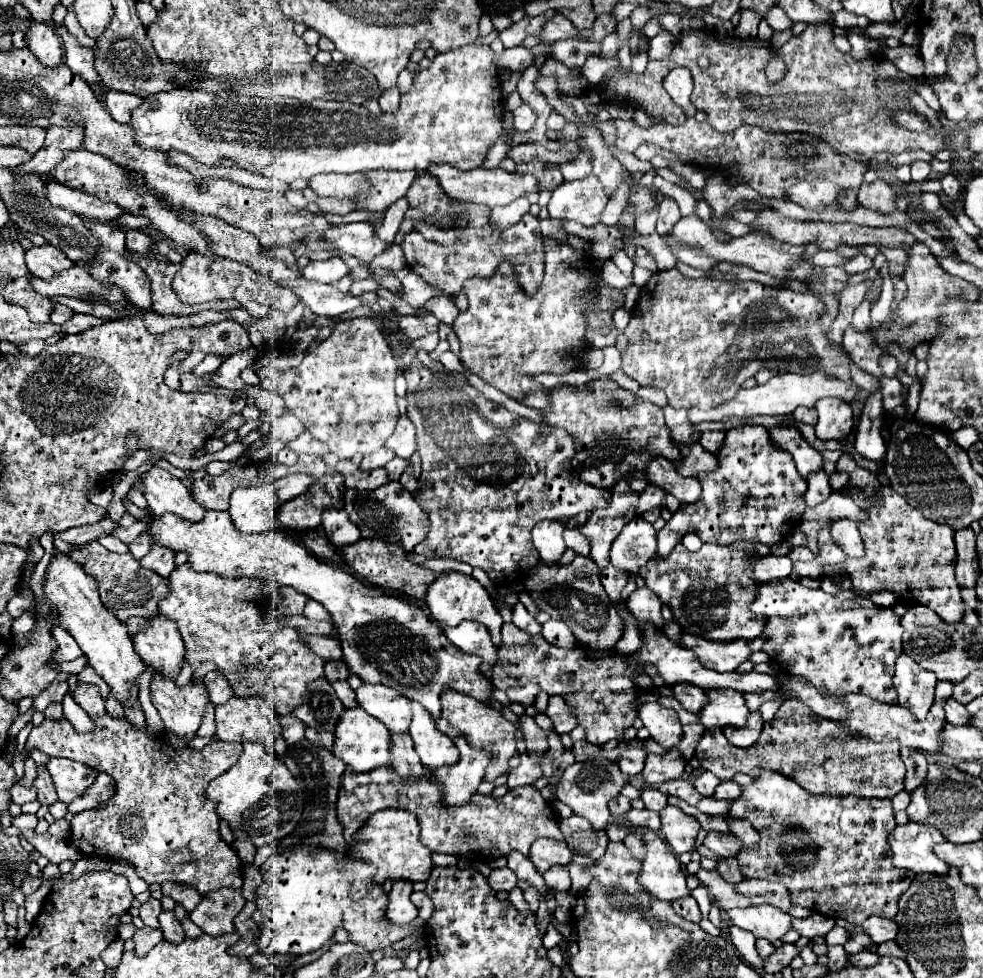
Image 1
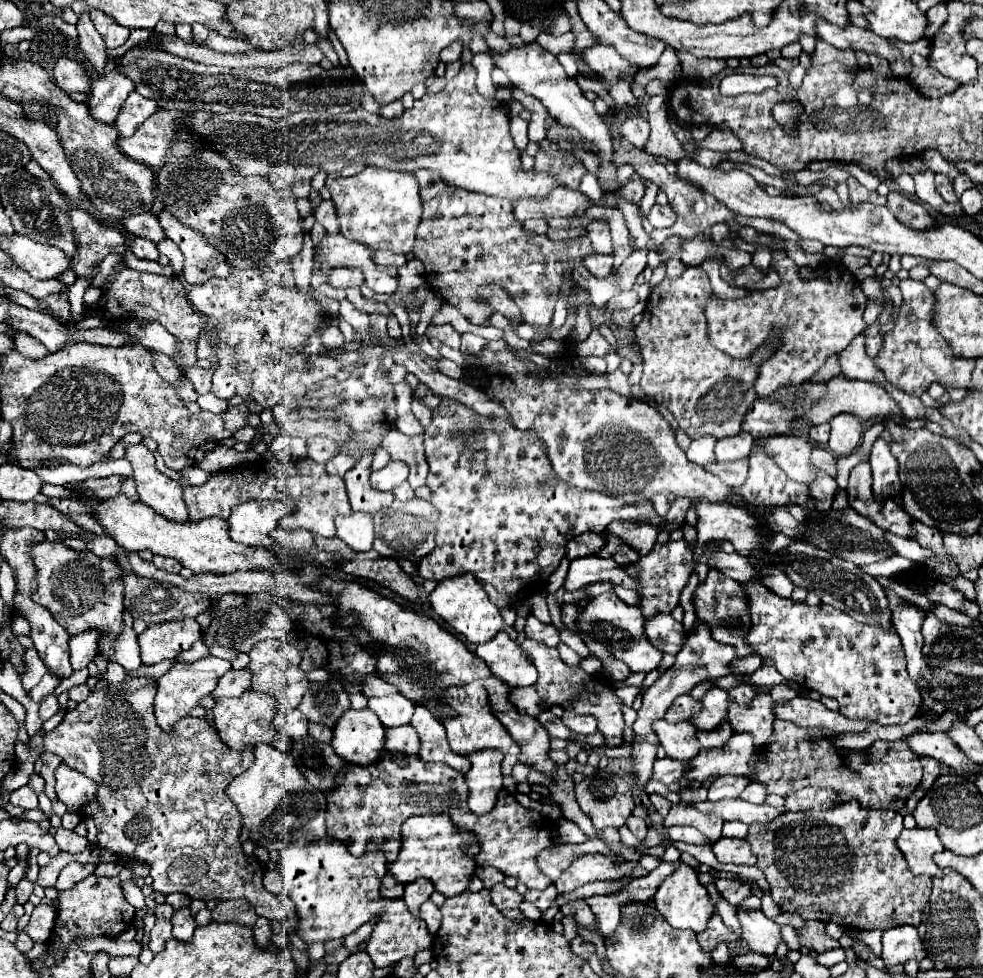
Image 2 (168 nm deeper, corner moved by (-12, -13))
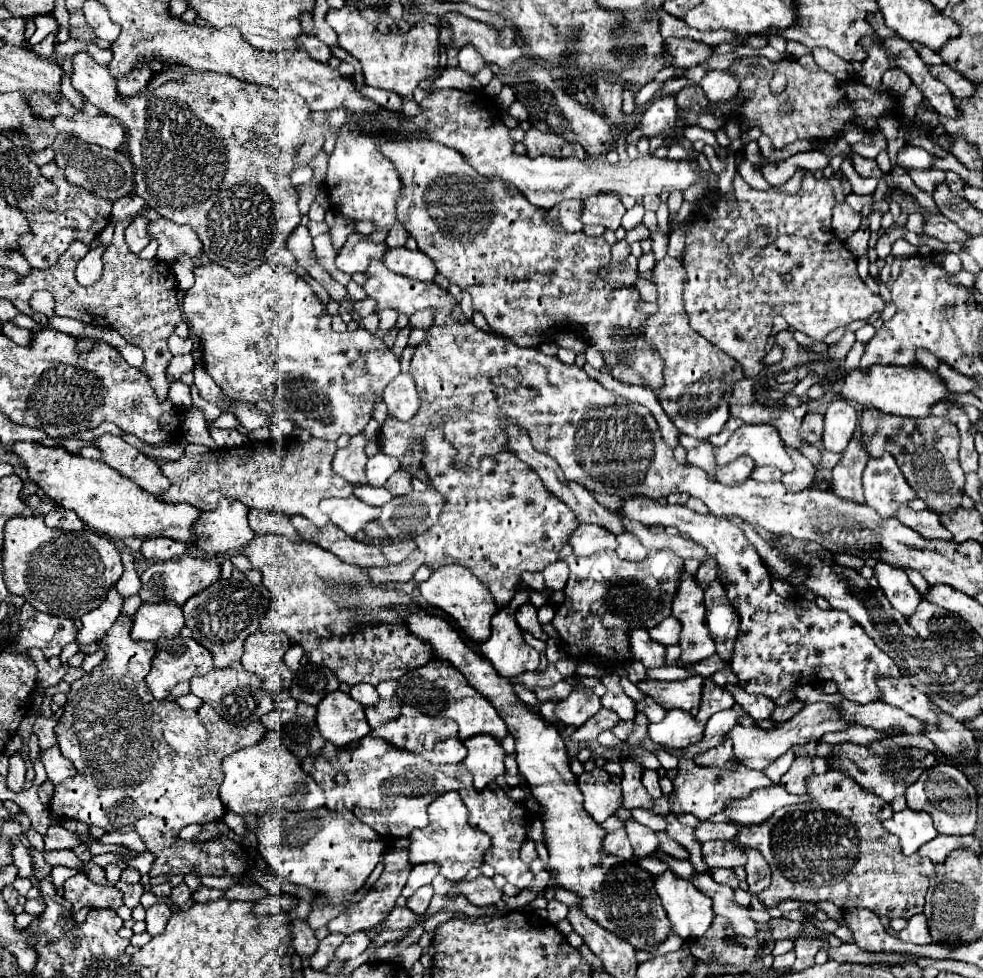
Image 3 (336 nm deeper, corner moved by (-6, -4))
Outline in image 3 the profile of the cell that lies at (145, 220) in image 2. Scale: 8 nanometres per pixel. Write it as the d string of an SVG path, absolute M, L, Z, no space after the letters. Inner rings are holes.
M161 218L157 222L151 222L149 234L159 242L159 258L163 262L175 264L179 256L189 256L189 258L203 256L201 240L197 238L191 226L177 226L175 222Z

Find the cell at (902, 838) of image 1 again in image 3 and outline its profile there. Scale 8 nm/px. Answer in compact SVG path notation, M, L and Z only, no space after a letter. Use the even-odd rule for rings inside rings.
M901 810L895 812L889 820L883 822L883 826L899 836L903 854L915 854L921 844L933 840L937 836L937 830L933 828L933 820L925 812L915 812L915 810Z

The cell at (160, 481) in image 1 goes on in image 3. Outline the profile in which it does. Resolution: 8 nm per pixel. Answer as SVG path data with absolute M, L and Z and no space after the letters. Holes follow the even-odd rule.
M103 434L93 440L93 446L101 450L101 460L115 468L121 476L131 478L137 486L153 496L161 496L163 490L169 488L169 480L161 474L159 466L149 460L143 452L129 446L123 438L113 434Z

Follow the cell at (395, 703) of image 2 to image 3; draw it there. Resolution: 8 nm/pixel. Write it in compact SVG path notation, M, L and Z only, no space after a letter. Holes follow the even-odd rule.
M357 684L357 686L351 686L351 698L357 700L359 704L363 706L371 706L373 702L379 700L379 694L375 692L375 686L369 686L369 684Z

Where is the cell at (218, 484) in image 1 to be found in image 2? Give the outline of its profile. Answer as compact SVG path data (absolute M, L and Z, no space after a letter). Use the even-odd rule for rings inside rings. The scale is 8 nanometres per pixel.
M279 459L262 461L255 467L255 463L245 463L239 467L233 467L229 471L219 471L209 477L209 481L201 487L185 487L185 503L189 507L189 515L193 521L219 517L229 519L229 513L235 505L241 505L245 501L284 501L295 499L297 511L291 515L285 515L279 525L283 529L307 529L321 537L335 537L335 517L337 515L351 515L353 509L349 505L343 479L337 475L329 475L323 471L323 465L319 465L313 459L301 459L293 463L283 463Z

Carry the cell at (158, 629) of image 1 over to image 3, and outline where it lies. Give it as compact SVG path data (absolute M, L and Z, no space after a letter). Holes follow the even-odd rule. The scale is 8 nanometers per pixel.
M171 600L159 604L141 604L133 616L131 638L133 640L149 640L157 642L159 638L173 638L185 626L181 606Z

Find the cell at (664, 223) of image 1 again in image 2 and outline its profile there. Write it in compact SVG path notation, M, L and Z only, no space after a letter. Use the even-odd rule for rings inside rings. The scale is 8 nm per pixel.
M657 203L651 208L647 217L655 229L671 227L676 218L677 215L669 204L662 206Z

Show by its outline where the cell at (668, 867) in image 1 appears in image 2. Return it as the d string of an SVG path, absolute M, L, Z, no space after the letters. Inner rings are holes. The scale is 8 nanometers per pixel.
M679 859L671 865L675 867L675 871L659 885L659 889L653 897L657 911L667 919L667 923L673 929L693 929L695 933L699 933L699 931L703 931L703 927L707 927L707 919L715 913L713 905L709 903L707 889L697 881L697 871L693 867L689 867L687 863L683 863Z

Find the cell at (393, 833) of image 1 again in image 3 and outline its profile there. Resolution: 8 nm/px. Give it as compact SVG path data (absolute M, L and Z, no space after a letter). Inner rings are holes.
M445 792L443 796L435 798L429 804L429 826L413 830L409 838L409 860L413 864L437 862L441 866L441 874L451 882L459 882L471 868L479 868L483 864L485 852L491 848L491 838L485 832L469 826L467 808L457 792Z

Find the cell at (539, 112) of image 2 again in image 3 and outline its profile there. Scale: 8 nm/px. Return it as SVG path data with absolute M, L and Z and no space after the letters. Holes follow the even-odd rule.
M515 100L507 110L505 110L507 114L511 114L515 120L519 120L519 122L525 122L525 120L529 120L529 114L527 114L527 108L525 108L525 104L521 102L521 100Z

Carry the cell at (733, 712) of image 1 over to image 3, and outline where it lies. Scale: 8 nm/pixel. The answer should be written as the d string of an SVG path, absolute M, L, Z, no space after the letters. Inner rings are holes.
M689 676L685 680L673 680L673 682L663 682L663 680L641 680L637 688L653 698L657 704L661 704L665 710L683 710L693 716L699 712L699 700L701 700L701 688L703 688L703 678L701 676Z

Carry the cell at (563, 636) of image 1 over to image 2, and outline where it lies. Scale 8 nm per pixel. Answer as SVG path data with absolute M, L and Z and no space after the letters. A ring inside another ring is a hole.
M589 655L589 657L581 657L581 661L579 661L579 667L583 669L583 671L587 671L587 673L599 673L603 667L601 667L601 661L599 661L599 657L595 657L595 655Z

